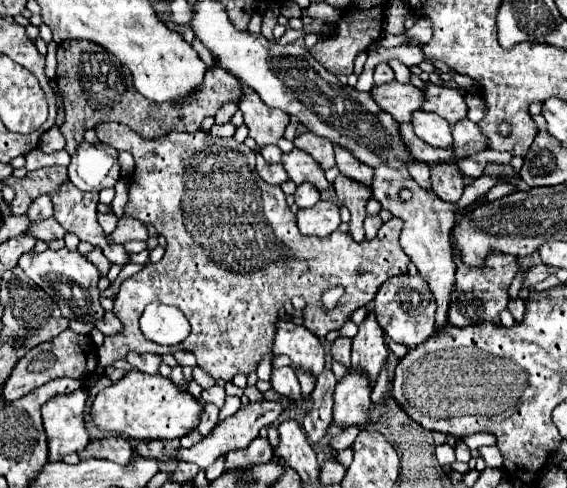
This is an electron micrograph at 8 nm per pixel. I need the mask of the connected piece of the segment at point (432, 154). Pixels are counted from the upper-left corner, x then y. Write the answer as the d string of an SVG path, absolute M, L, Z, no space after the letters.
M400 124L400 130L402 130L402 138L404 138L410 154L414 154L414 158L418 158L418 162L440 162L440 160L450 158L448 150L438 150L438 148L432 148L430 144L426 144L426 142L422 142L414 134L412 124Z

